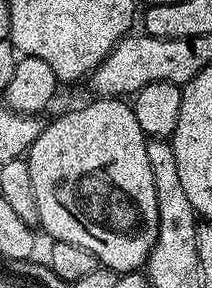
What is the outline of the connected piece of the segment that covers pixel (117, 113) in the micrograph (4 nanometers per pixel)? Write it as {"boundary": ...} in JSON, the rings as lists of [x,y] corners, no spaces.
{"boundary":[[[97,97],[96,102],[88,102],[77,110],[68,110],[60,114],[52,123],[45,125],[40,131],[38,140],[29,148],[26,161],[30,168],[30,181],[34,184],[34,200],[38,200],[39,225],[49,234],[49,239],[78,244],[78,248],[86,248],[86,252],[94,252],[101,266],[117,272],[136,272],[147,263],[150,252],[154,248],[154,240],[158,236],[158,200],[154,197],[154,176],[150,173],[150,163],[146,157],[148,138],[142,132],[138,120],[134,116],[131,105],[119,97]]]}

